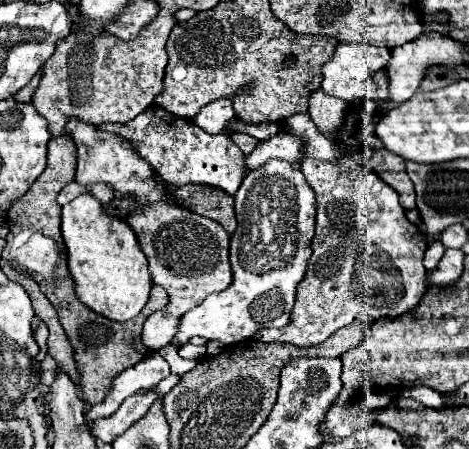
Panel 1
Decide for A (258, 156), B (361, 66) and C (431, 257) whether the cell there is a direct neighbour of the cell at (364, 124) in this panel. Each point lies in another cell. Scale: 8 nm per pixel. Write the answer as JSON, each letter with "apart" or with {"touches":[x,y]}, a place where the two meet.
{"A":{"touches":[300,154]},"B":{"touches":[375,91]},"C":{"touches":[423,259]}}

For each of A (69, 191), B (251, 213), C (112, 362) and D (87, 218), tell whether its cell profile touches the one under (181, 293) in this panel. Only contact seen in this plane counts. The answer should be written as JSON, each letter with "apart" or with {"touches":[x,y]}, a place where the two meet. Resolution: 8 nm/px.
{"A":{"touches":[80,184]},"B":{"touches":[211,293]},"C":{"touches":[153,313]},"D":{"touches":[141,251]}}

